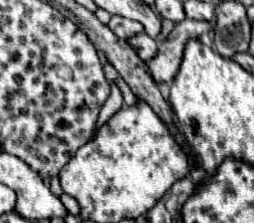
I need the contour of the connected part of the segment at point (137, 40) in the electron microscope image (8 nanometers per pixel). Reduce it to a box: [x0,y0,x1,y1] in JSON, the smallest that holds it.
[128,33,156,61]

